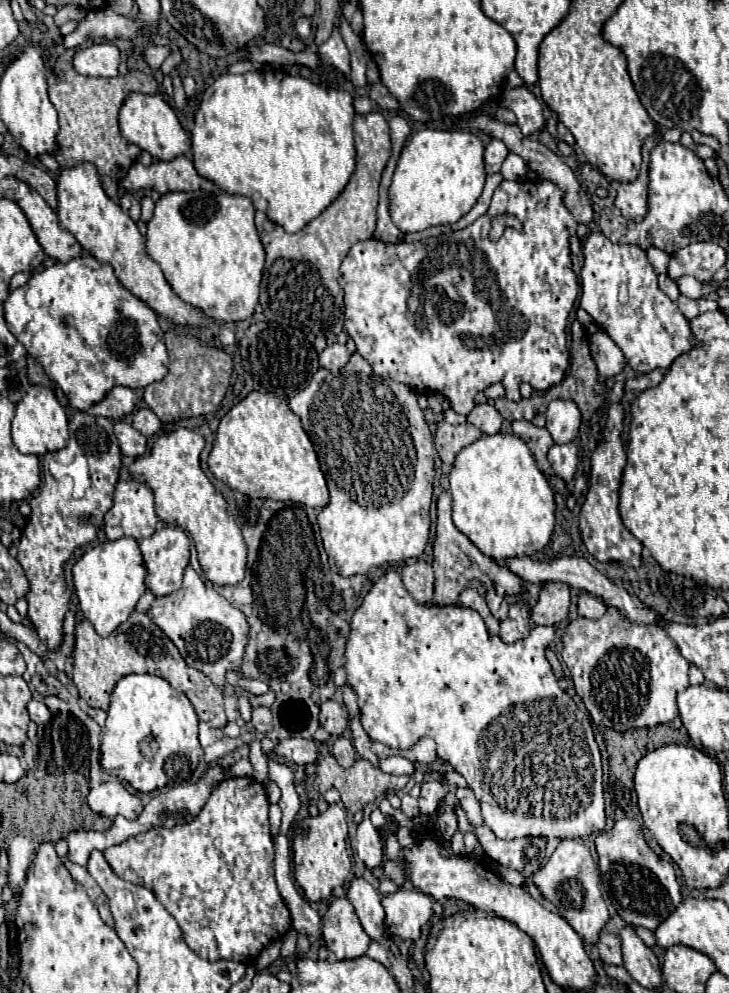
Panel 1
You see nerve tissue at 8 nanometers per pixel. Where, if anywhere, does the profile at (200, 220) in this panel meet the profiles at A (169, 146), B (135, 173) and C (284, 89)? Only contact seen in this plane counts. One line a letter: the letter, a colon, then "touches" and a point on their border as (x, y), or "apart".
A: apart
B: touches (176, 191)
C: touches (241, 195)

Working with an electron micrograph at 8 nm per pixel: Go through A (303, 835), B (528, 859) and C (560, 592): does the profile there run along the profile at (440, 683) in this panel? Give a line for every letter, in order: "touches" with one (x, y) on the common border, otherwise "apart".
A: apart
B: touches (510, 839)
C: touches (548, 625)

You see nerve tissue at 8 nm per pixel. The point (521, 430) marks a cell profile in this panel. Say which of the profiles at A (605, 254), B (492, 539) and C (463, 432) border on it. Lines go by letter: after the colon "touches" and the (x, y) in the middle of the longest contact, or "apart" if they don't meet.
A: apart
B: touches (530, 451)
C: apart

